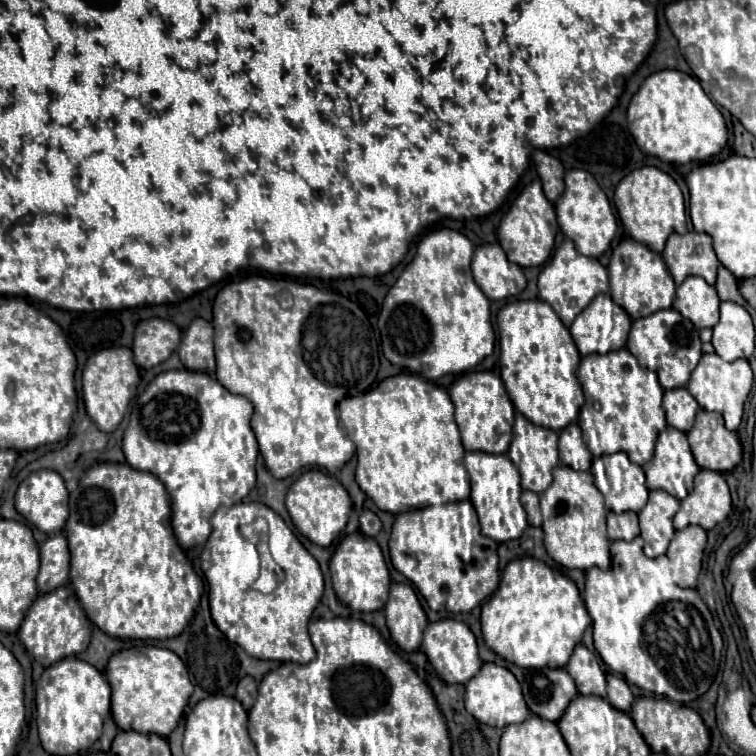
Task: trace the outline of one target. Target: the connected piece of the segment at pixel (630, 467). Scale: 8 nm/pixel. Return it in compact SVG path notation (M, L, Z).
M617 452L617 454L601 456L601 458L594 458L591 468L591 474L594 477L594 483L597 490L603 494L605 498L605 506L611 512L639 512L645 506L647 500L647 486L645 486L645 474L643 468L633 464L625 452Z

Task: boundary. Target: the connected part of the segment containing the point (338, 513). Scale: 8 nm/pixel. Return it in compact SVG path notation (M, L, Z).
M309 470L305 474L299 476L297 482L293 482L293 486L287 492L287 510L289 516L295 524L295 528L313 544L317 546L331 546L333 540L341 534L341 530L345 528L347 520L349 520L349 512L351 512L351 498L347 494L347 490L329 474L321 472L321 470Z

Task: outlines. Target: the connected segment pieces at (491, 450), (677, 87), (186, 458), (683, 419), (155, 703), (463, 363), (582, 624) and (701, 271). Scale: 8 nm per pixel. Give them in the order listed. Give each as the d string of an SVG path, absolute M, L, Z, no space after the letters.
M467 372L449 388L449 396L455 406L455 422L459 426L465 450L479 450L487 454L505 454L509 450L515 408L497 374Z
M679 70L651 74L633 96L627 108L627 122L641 152L675 165L707 162L725 148L729 138L723 114L703 92L701 84Z
M169 370L155 376L147 390L139 396L137 410L131 412L129 426L123 436L123 452L131 468L155 474L167 488L171 498L171 526L183 550L205 544L211 534L211 516L219 506L239 504L255 486L257 440L249 426L253 404L239 394L231 394L215 378L205 372Z
M675 388L663 394L663 410L667 414L669 426L681 432L689 432L689 428L693 426L695 414L699 410L699 404L685 388Z
M157 646L129 648L111 656L107 664L107 682L111 684L111 714L121 730L157 734L167 738L179 724L193 692L193 684L175 652Z
M441 228L419 242L419 252L385 296L379 330L385 358L425 380L461 374L493 354L495 329L487 296L471 276L473 244L461 232Z
M535 558L509 562L497 592L481 610L485 644L497 656L521 668L563 668L589 624L591 616L575 582Z
M699 232L673 234L663 250L663 262L679 286L687 276L701 276L707 284L715 284L719 260L711 246L711 238Z

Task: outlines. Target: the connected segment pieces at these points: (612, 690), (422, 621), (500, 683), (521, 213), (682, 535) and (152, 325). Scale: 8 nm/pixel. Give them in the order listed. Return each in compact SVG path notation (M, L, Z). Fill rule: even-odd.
M609 674L607 684L609 684L609 692L607 692L609 704L613 704L613 708L617 708L621 712L629 712L629 708L633 704L633 692L631 692L629 684L625 682L625 678Z
M393 584L389 592L389 602L385 606L387 626L393 642L403 652L415 652L421 646L421 634L427 626L427 616L407 584Z
M483 664L479 674L473 676L473 680L469 680L469 684L465 686L465 708L475 720L495 728L521 724L529 718L529 708L523 700L519 682L507 668L501 668L497 664Z
M533 180L521 192L521 196L513 202L513 206L509 208L505 218L501 220L497 236L499 236L499 244L505 248L505 254L509 256L509 260L513 264L519 264L521 268L525 268L525 266L541 266L551 256L557 230L559 230L559 226L555 220L555 208L545 198L545 194L541 190L541 182Z
M697 526L675 532L673 540L664 554L669 558L671 582L679 588L695 588L701 572L703 550L707 544L707 532Z
M149 318L137 324L133 354L135 364L143 370L149 370L171 356L171 352L181 342L181 330L161 318Z

